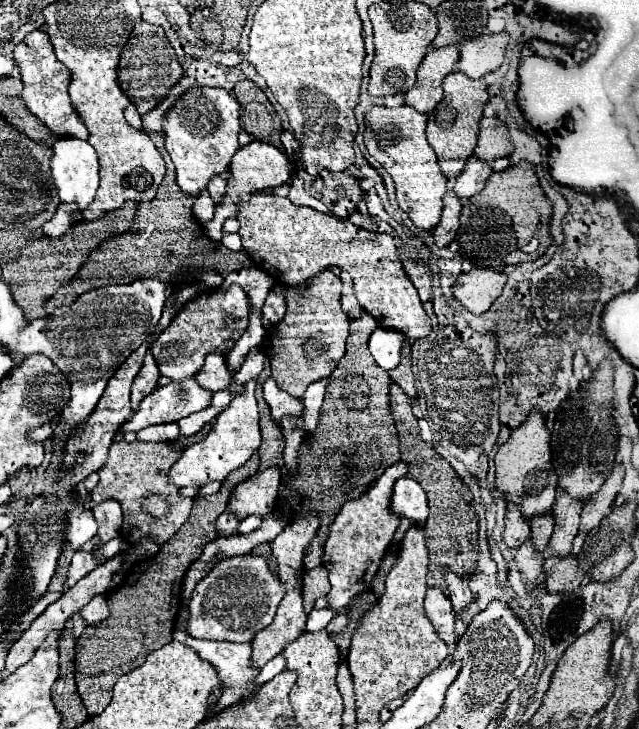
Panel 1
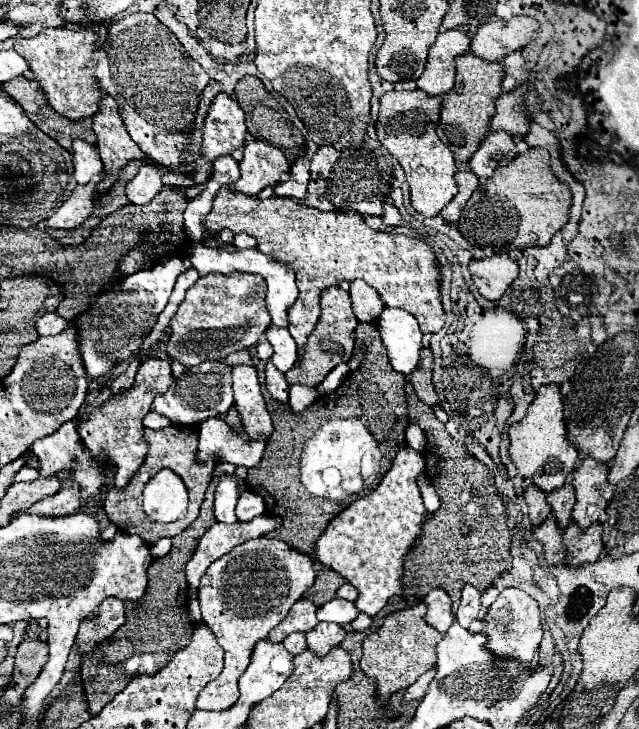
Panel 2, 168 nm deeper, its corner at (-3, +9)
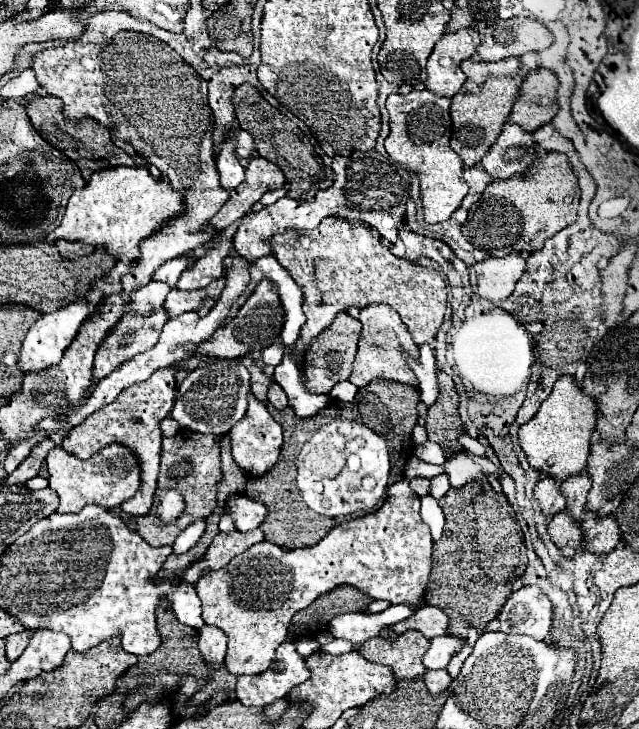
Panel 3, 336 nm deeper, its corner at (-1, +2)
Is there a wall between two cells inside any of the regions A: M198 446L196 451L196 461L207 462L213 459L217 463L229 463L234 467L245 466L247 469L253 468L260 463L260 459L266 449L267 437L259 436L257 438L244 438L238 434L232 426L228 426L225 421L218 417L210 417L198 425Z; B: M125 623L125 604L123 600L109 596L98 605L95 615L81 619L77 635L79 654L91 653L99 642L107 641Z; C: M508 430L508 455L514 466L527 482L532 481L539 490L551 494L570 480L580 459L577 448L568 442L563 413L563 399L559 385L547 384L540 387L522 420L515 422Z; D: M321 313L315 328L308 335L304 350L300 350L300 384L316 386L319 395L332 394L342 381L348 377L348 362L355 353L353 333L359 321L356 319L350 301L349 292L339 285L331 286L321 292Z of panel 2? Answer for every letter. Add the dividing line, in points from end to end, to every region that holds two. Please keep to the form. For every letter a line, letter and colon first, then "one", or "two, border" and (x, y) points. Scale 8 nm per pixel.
A: one
B: one
C: one
D: two, border (347, 363), (341, 362), (337, 364), (317, 386)

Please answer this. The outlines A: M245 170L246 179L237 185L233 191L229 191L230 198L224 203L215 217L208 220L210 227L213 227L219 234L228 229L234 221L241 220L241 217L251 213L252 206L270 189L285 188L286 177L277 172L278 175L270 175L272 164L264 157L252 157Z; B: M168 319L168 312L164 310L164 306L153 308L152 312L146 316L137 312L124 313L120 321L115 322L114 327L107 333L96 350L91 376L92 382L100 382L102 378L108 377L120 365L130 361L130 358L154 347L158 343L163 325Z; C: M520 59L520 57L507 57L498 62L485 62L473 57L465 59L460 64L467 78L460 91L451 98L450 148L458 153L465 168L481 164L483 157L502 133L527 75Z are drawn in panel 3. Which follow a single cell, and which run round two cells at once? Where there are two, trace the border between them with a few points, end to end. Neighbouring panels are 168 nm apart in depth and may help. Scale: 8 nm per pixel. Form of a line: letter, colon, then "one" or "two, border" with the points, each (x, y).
A: one
B: one
C: one

